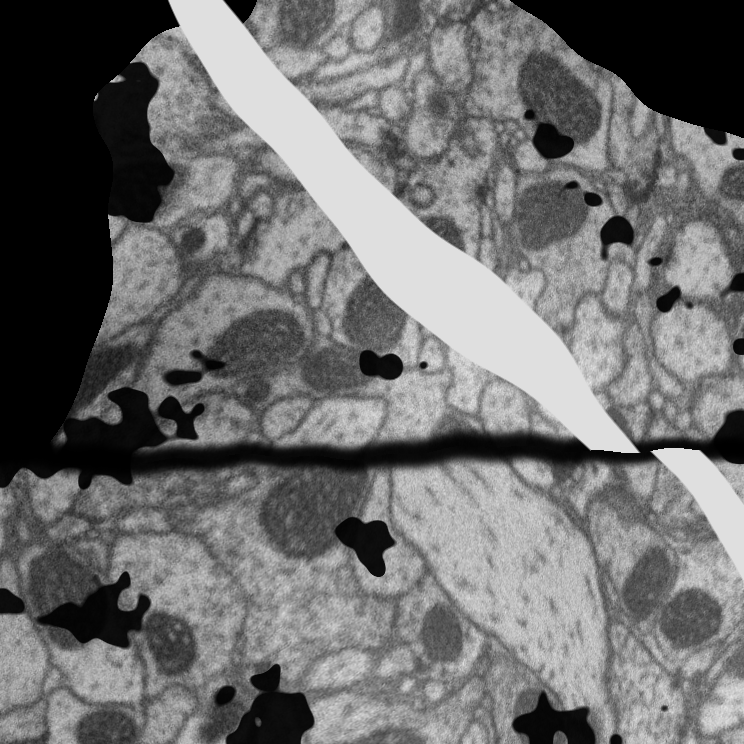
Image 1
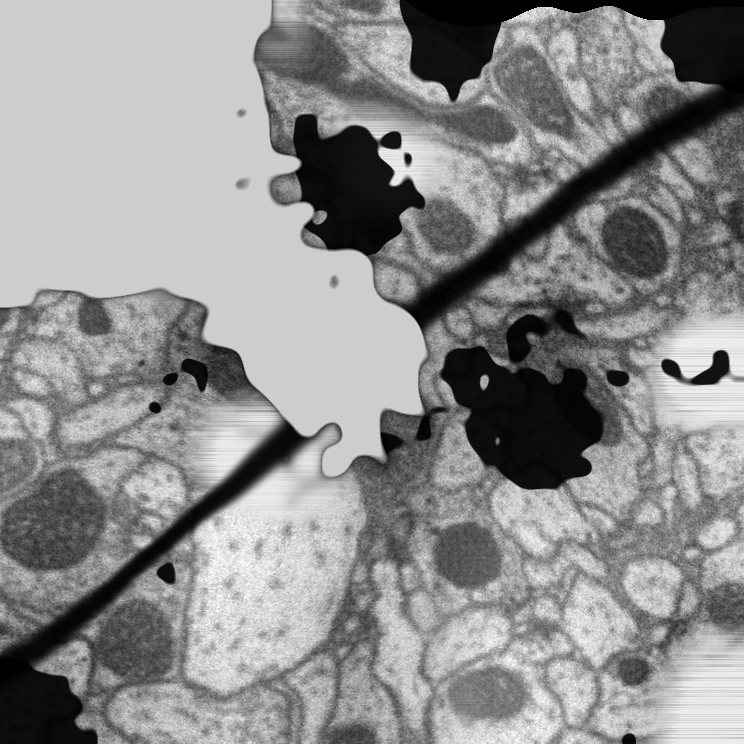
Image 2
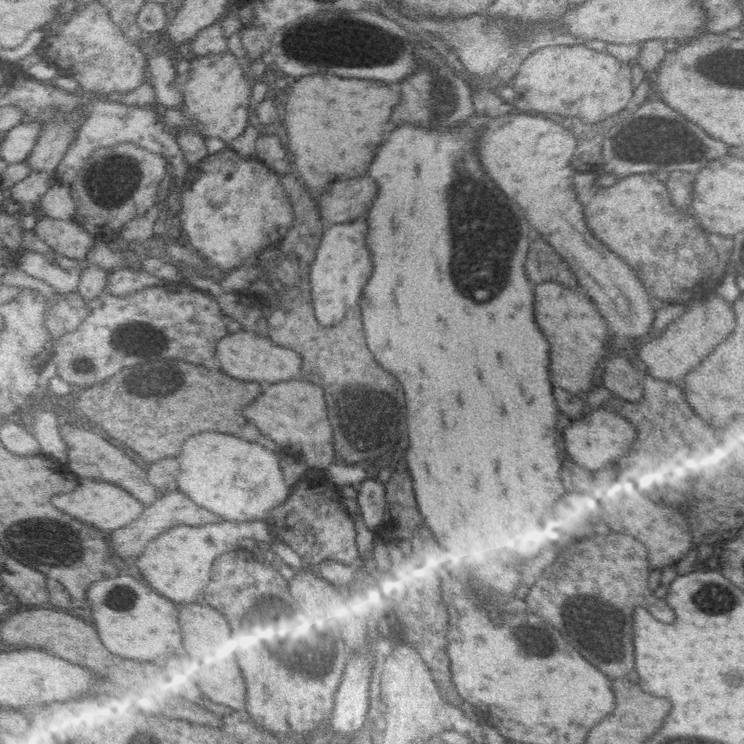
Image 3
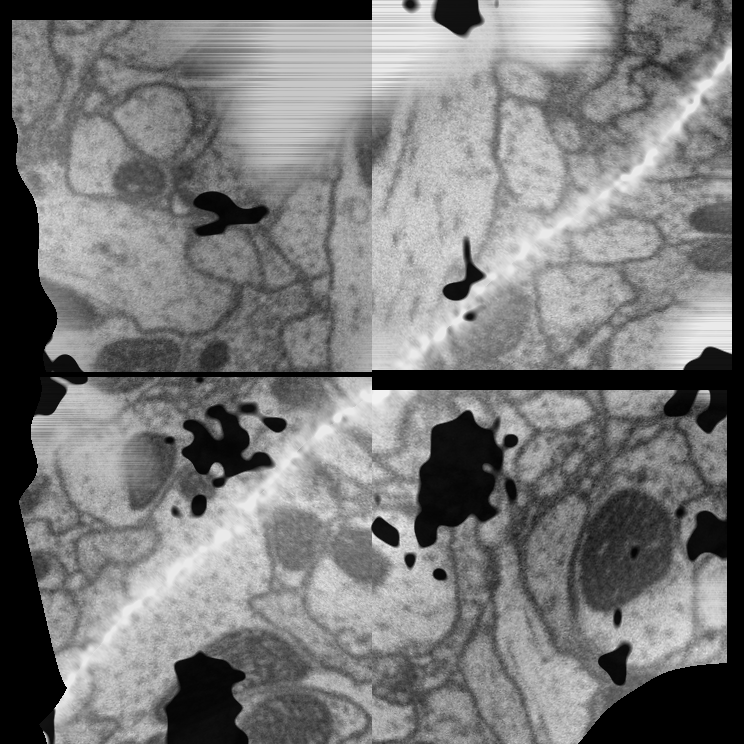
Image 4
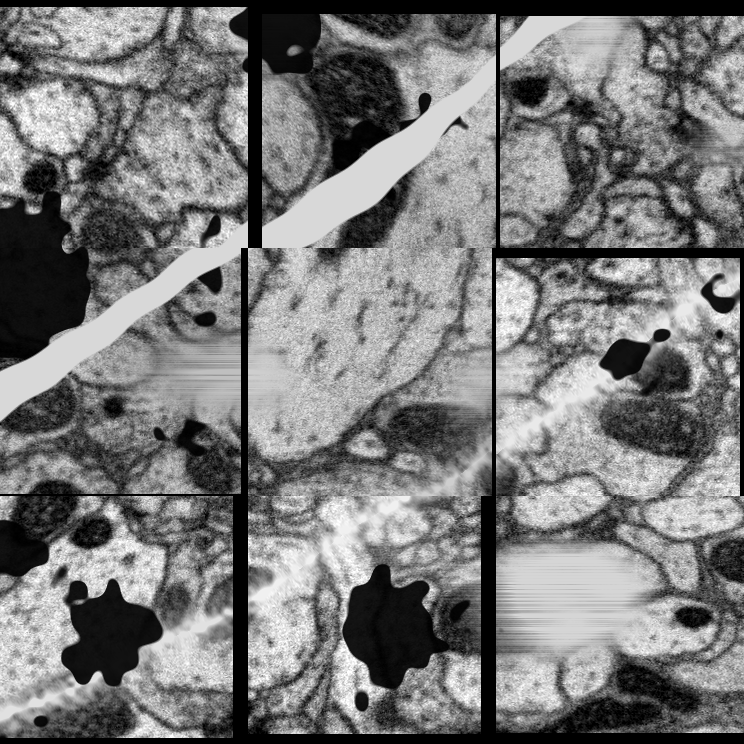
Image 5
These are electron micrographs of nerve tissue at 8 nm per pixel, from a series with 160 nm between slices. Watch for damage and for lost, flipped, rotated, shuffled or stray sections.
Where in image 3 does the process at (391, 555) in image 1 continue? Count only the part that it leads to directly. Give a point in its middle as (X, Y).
(575, 329)

